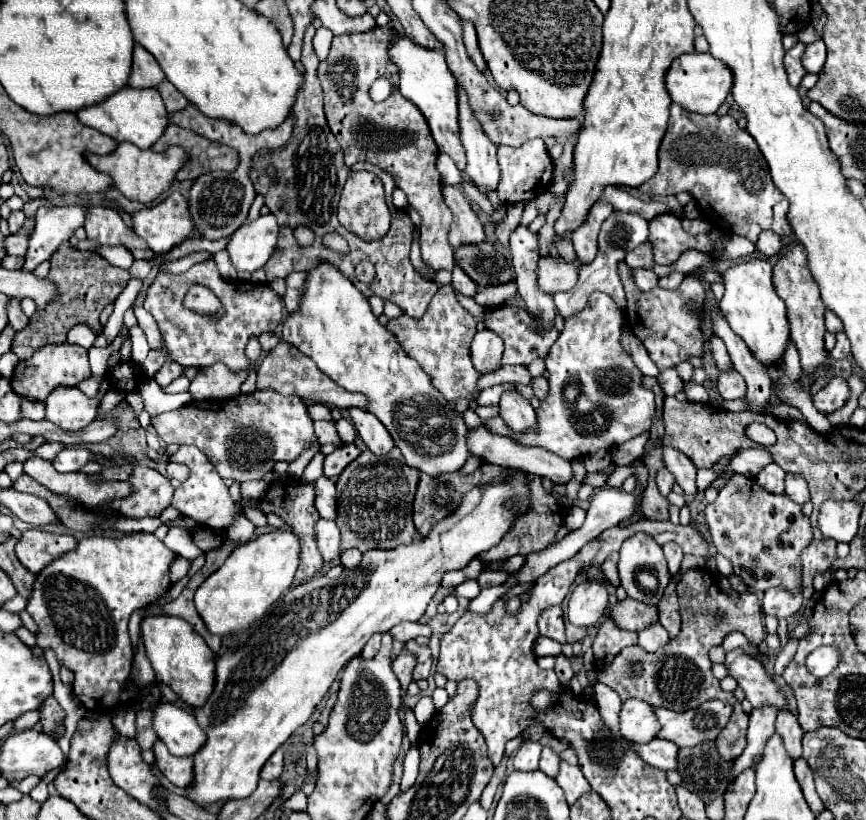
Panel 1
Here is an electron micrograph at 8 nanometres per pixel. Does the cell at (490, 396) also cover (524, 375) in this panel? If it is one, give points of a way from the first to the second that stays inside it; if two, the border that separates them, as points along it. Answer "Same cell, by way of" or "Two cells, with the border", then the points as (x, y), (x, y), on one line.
Two cells, with the border (476, 393), (484, 391), (489, 387), (494, 387), (503, 383), (512, 383), (515, 386)

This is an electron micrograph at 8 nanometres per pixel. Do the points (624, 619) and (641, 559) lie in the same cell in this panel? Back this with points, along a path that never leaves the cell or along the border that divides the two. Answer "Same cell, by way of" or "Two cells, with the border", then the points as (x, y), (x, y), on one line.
Two cells, with the border (629, 597), (631, 599), (649, 604), (650, 606), (658, 606)

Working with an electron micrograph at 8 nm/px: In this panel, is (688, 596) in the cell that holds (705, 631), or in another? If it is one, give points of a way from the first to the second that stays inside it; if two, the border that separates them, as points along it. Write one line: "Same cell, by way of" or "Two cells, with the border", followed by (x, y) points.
Same cell, by way of (697, 614)

